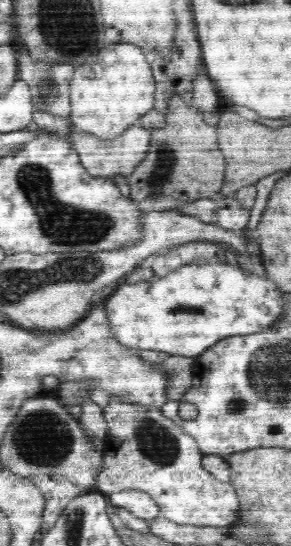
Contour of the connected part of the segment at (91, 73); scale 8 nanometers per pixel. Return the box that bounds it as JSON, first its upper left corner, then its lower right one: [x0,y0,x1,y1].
[70,43,156,138]

